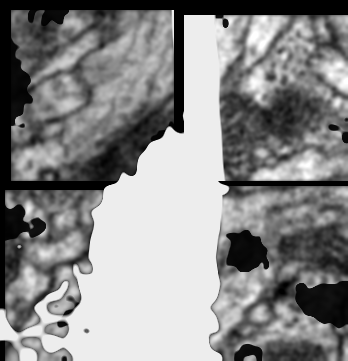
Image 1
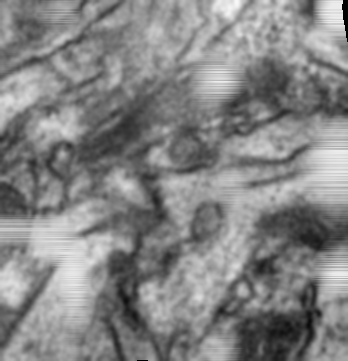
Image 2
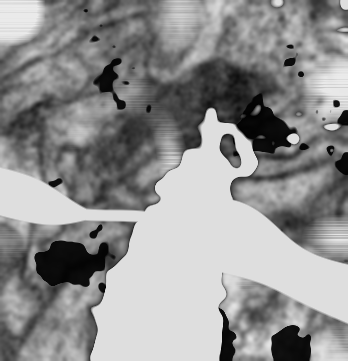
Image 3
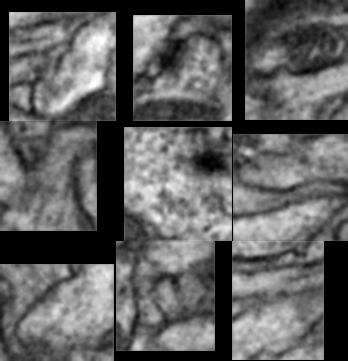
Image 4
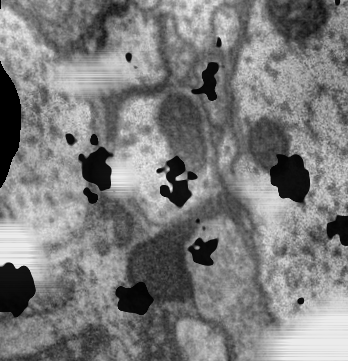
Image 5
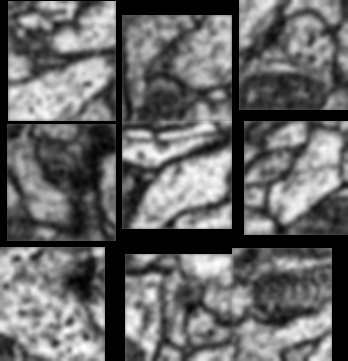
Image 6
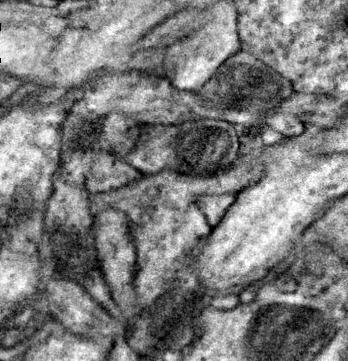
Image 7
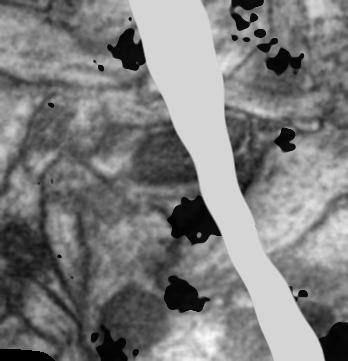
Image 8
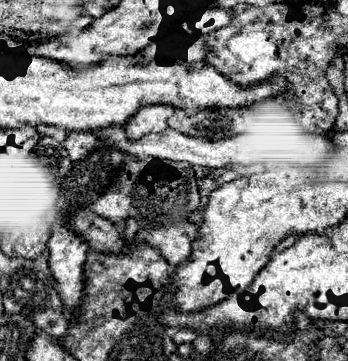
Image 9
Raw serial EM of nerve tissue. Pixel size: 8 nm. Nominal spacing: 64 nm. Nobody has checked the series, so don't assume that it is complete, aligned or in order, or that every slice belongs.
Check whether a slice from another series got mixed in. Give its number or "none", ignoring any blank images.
5

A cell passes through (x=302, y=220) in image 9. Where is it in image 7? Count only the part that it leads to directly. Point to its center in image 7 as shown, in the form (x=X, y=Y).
(x=268, y=221)

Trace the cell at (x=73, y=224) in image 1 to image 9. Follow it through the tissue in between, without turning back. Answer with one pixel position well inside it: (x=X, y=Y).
(x=80, y=146)

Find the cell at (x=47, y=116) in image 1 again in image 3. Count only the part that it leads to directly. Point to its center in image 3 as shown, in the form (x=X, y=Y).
(x=99, y=47)

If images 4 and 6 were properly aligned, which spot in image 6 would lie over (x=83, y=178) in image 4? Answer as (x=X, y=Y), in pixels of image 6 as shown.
(x=109, y=191)

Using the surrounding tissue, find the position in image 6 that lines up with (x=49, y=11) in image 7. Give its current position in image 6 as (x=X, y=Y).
(x=146, y=143)

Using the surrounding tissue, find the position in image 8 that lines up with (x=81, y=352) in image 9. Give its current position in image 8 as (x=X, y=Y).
(x=77, y=311)

